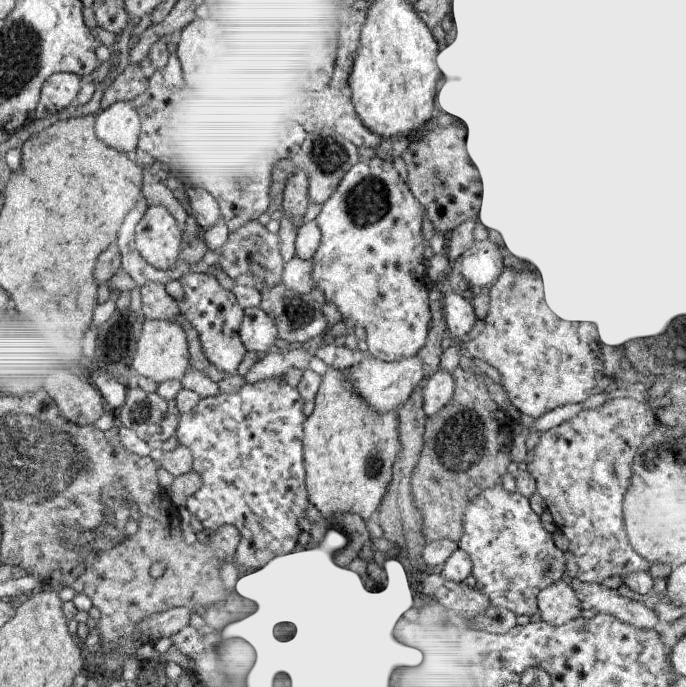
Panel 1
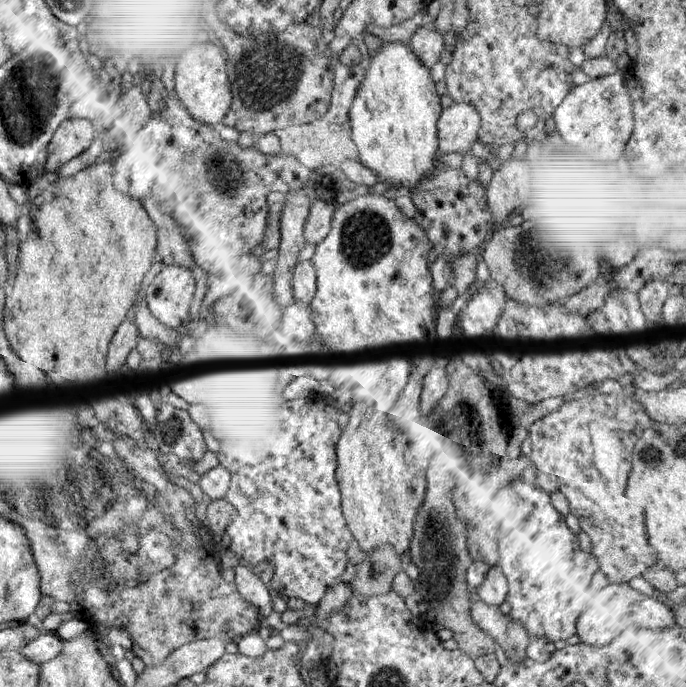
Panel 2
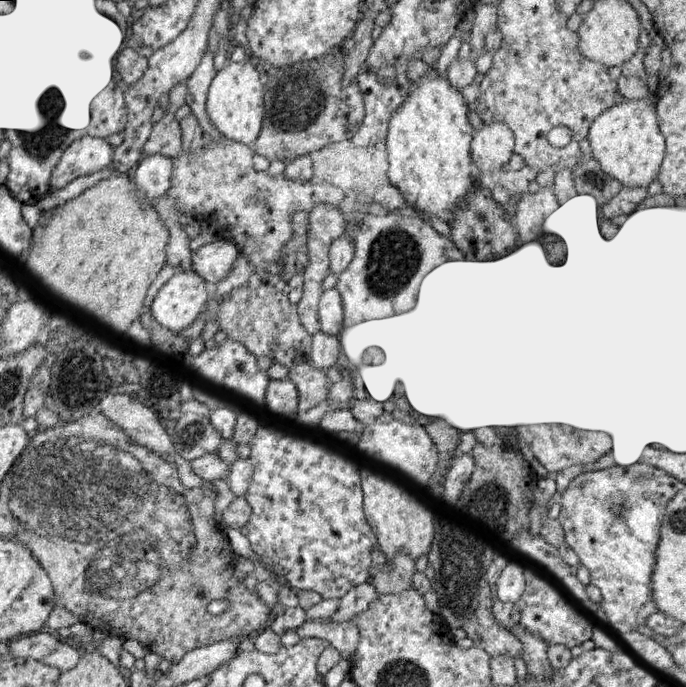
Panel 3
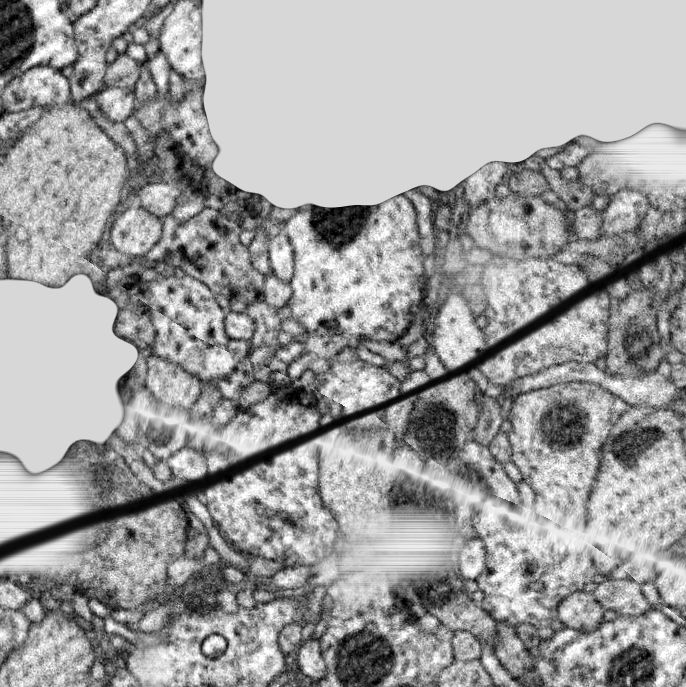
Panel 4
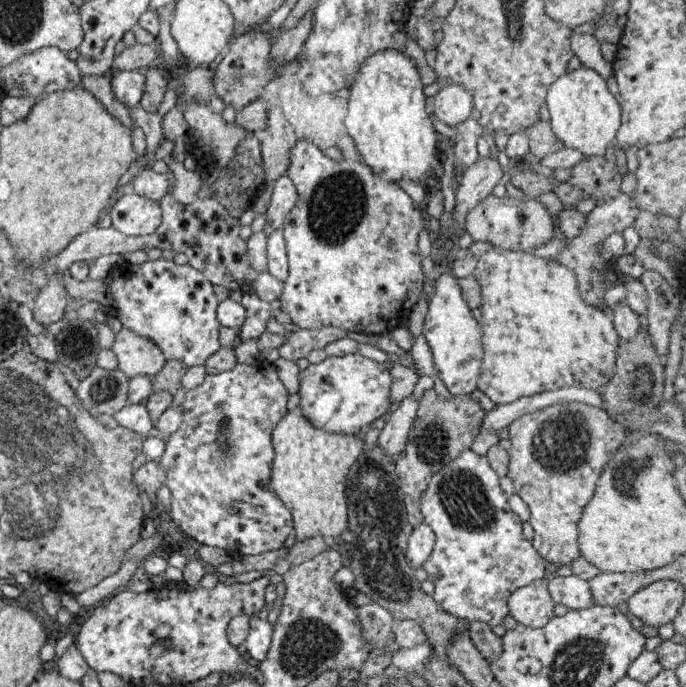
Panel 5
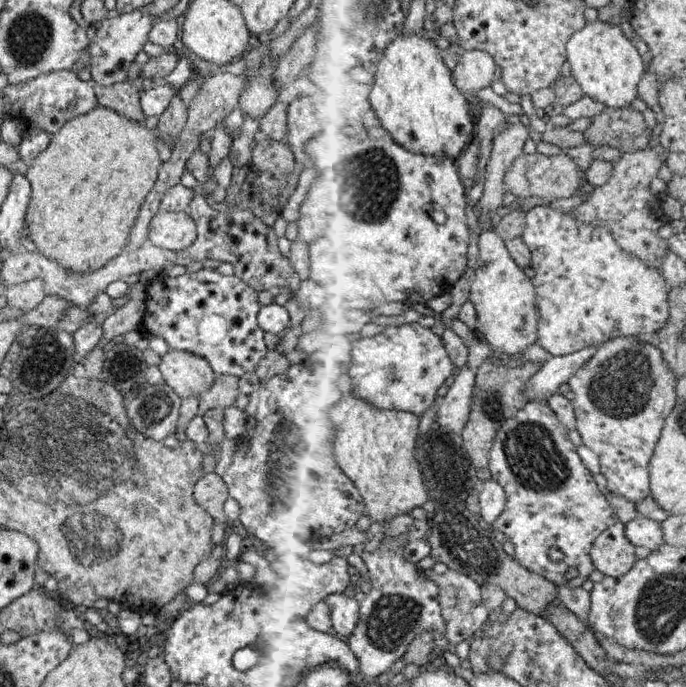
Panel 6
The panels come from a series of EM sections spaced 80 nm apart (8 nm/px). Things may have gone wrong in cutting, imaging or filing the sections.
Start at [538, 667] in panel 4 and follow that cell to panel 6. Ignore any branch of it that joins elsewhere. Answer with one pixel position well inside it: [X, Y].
[654, 608]

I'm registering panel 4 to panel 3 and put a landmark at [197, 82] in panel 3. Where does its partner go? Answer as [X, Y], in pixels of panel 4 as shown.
[149, 20]

